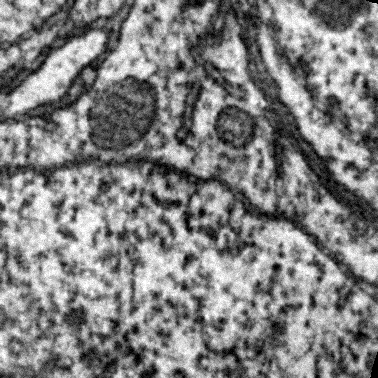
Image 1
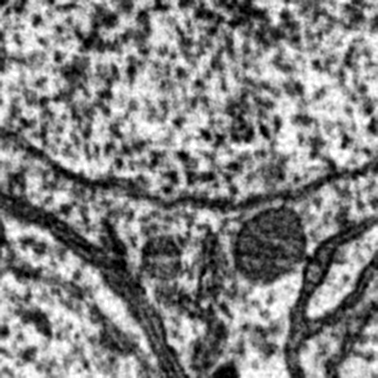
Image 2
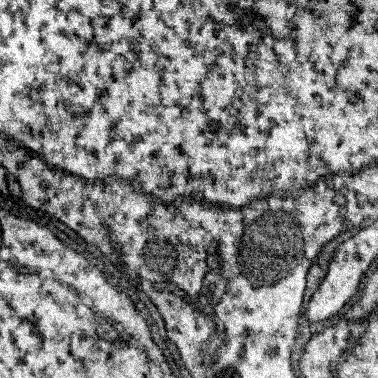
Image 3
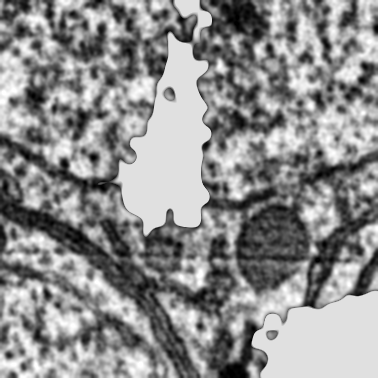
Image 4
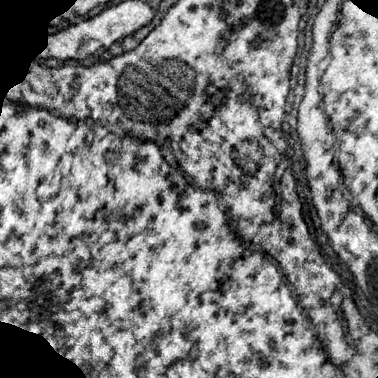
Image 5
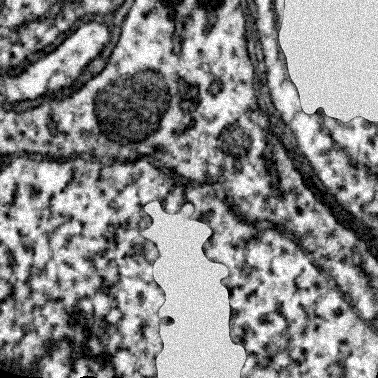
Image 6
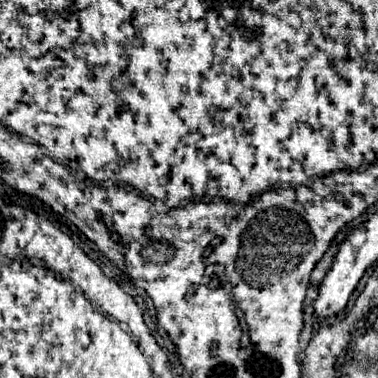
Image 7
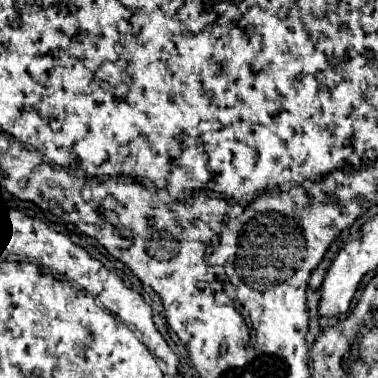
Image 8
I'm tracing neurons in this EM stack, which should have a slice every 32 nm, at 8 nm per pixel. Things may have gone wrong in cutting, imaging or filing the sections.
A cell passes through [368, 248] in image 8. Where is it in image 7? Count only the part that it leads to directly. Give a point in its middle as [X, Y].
[364, 246]

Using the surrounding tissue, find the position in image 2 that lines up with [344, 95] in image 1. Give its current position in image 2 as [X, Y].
[64, 315]

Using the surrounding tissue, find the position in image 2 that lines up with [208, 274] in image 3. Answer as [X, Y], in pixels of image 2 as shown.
[206, 272]

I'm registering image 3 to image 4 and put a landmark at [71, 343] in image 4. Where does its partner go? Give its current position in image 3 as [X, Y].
[67, 340]

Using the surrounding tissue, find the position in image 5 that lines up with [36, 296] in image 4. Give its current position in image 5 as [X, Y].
[374, 190]

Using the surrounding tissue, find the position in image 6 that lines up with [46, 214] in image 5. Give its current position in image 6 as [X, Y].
[56, 245]

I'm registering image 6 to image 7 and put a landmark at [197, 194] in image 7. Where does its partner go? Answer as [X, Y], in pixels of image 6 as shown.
[181, 187]

